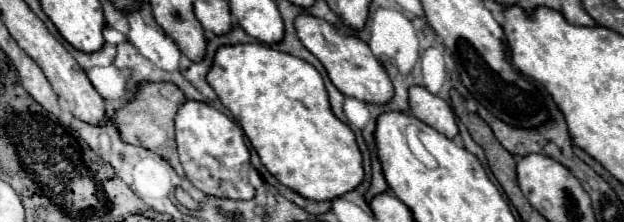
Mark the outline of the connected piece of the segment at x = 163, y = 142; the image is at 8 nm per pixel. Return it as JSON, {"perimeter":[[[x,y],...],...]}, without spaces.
{"perimeter":[[[145,83],[145,85],[139,87],[137,97],[127,107],[117,111],[117,127],[119,127],[119,133],[121,133],[123,141],[133,143],[133,145],[143,145],[145,149],[151,149],[151,151],[159,153],[165,161],[169,161],[169,165],[181,177],[185,177],[185,173],[183,173],[183,167],[181,167],[179,157],[177,157],[175,115],[177,115],[177,109],[185,101],[187,101],[185,95],[173,83]]]}

